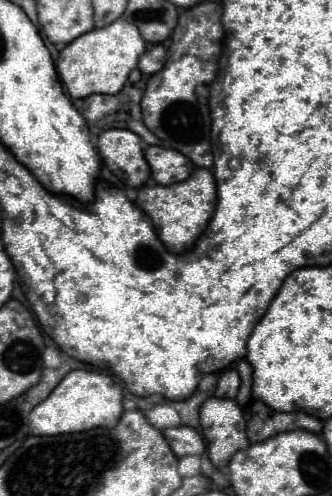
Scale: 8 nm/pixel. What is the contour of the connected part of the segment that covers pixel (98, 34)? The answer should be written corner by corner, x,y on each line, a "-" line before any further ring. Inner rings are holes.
119,19
103,29
93,29
65,45
57,59
57,73
73,99
83,99
93,93
115,95
127,83
129,73
137,67
145,49
147,45
141,39
139,29
135,29
135,25
125,19

